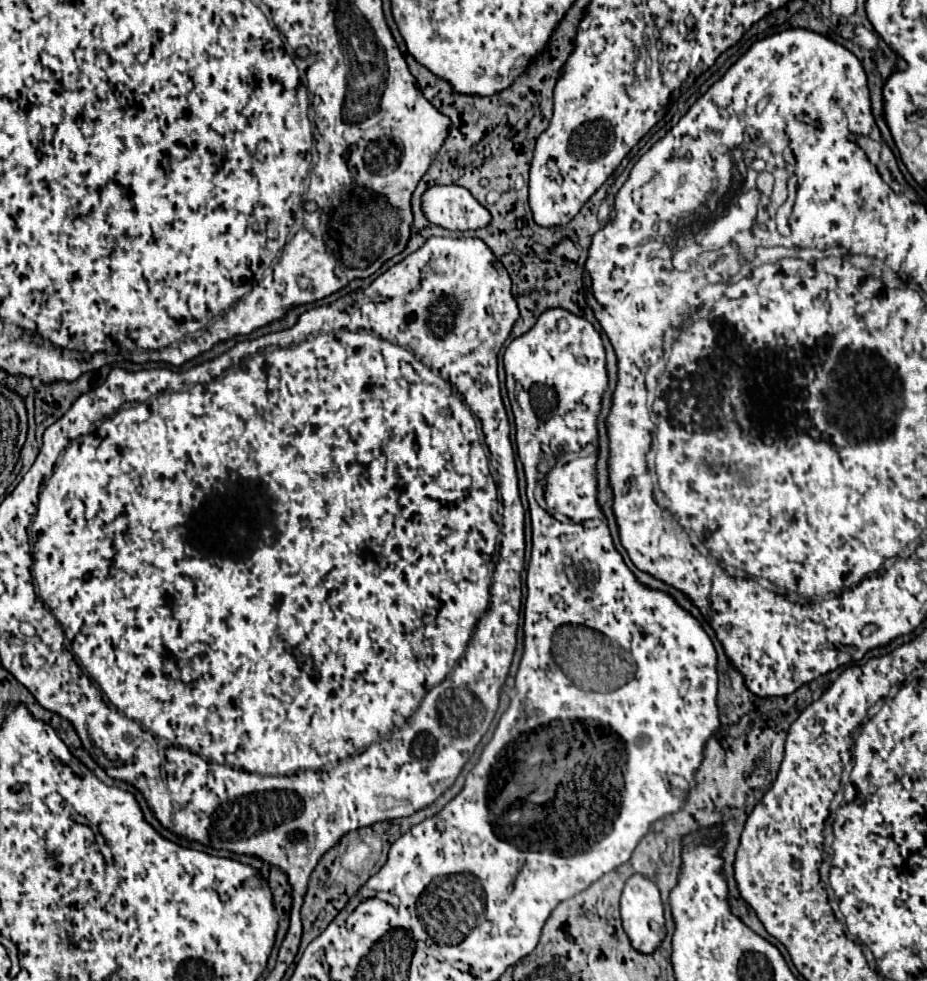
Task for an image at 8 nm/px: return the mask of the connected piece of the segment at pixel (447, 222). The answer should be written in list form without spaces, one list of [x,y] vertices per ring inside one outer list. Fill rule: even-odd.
[[[435,186],[423,194],[425,216],[449,230],[481,228],[491,220],[487,208],[483,208],[467,188],[461,186]]]

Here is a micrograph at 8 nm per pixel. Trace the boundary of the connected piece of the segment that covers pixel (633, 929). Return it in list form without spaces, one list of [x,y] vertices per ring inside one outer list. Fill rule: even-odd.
[[[631,876],[625,884],[621,896],[621,920],[623,928],[631,940],[631,946],[641,954],[653,954],[665,938],[665,916],[663,916],[663,902],[659,888],[647,880],[645,876]]]

